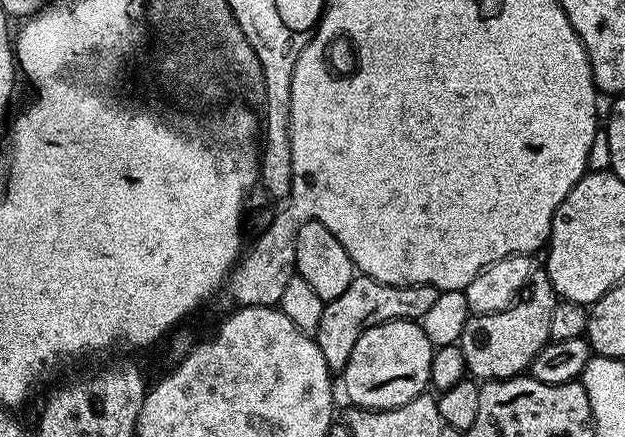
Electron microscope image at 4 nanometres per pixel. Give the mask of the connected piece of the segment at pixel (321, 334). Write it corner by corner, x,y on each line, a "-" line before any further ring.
356,275
342,295
333,301
323,302
321,321
314,332
329,369
344,370
350,351
354,351
354,343
358,343
370,327
378,327
387,321
419,322
433,306
437,294
437,289
432,285
387,285
378,283
378,279

